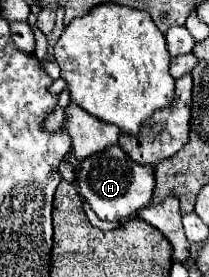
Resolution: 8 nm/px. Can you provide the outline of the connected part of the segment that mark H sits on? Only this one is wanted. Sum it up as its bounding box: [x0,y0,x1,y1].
[80,146,156,224]

